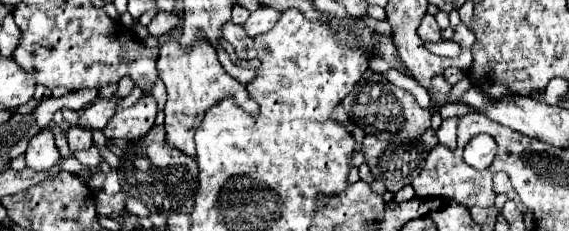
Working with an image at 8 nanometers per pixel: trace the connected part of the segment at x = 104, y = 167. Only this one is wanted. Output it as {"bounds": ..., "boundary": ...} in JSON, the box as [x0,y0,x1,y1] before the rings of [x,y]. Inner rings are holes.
{"bounds":[99,162,121,194],"boundary":[[[101,162],[101,164],[99,164],[99,170],[107,176],[107,180],[105,180],[105,184],[103,184],[103,192],[107,192],[107,194],[119,192],[121,186],[119,186],[119,182],[117,182],[117,172],[113,172],[107,162]]]}

